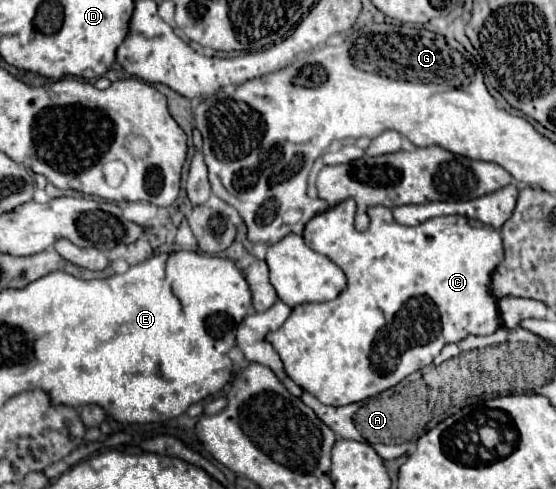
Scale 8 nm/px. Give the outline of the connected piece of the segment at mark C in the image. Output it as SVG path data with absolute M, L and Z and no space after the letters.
M349 198L341 204L337 204L335 208L327 210L327 212L321 212L317 214L307 226L305 226L305 232L303 232L303 238L305 238L305 244L319 252L319 254L325 254L327 258L331 258L339 268L343 268L345 276L347 276L347 288L331 302L319 302L319 304L303 304L303 306L295 306L289 314L289 318L285 320L285 324L267 334L267 342L275 348L275 352L279 354L281 362L283 362L283 370L285 374L297 384L301 386L303 390L311 392L315 398L319 398L319 402L323 404L329 404L329 406L347 406L347 404L353 404L353 402L361 402L365 398L373 398L377 394L381 394L383 390L387 388L393 388L395 384L399 384L405 376L429 366L433 362L433 358L441 352L441 348L445 344L451 344L451 342L459 342L463 338L467 338L469 334L477 334L477 336L489 336L493 332L497 332L501 328L501 316L499 316L499 310L497 310L497 298L491 294L489 290L489 282L491 282L491 274L495 272L495 268L503 262L503 244L501 244L501 234L489 226L483 226L483 228L475 228L469 224L467 218L463 216L439 216L439 218L431 218L419 226L403 226L403 224L397 224L393 220L393 214L387 206L371 206L367 210L367 216L371 220L367 232L357 232L353 228L353 214L355 214L355 202Z

